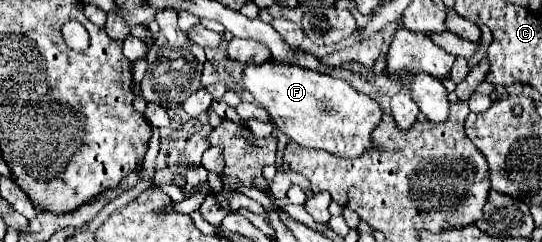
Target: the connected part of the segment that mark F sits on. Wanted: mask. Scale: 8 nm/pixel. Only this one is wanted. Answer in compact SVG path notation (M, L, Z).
M268 61L268 63L262 63L262 65L246 65L244 73L242 73L242 81L244 81L246 91L250 91L252 97L268 111L270 121L288 139L300 143L302 147L332 151L338 157L362 155L370 147L370 135L382 119L382 109L380 109L378 103L374 103L366 95L360 95L358 91L354 91L348 83L334 79L334 77L320 73L320 71Z

